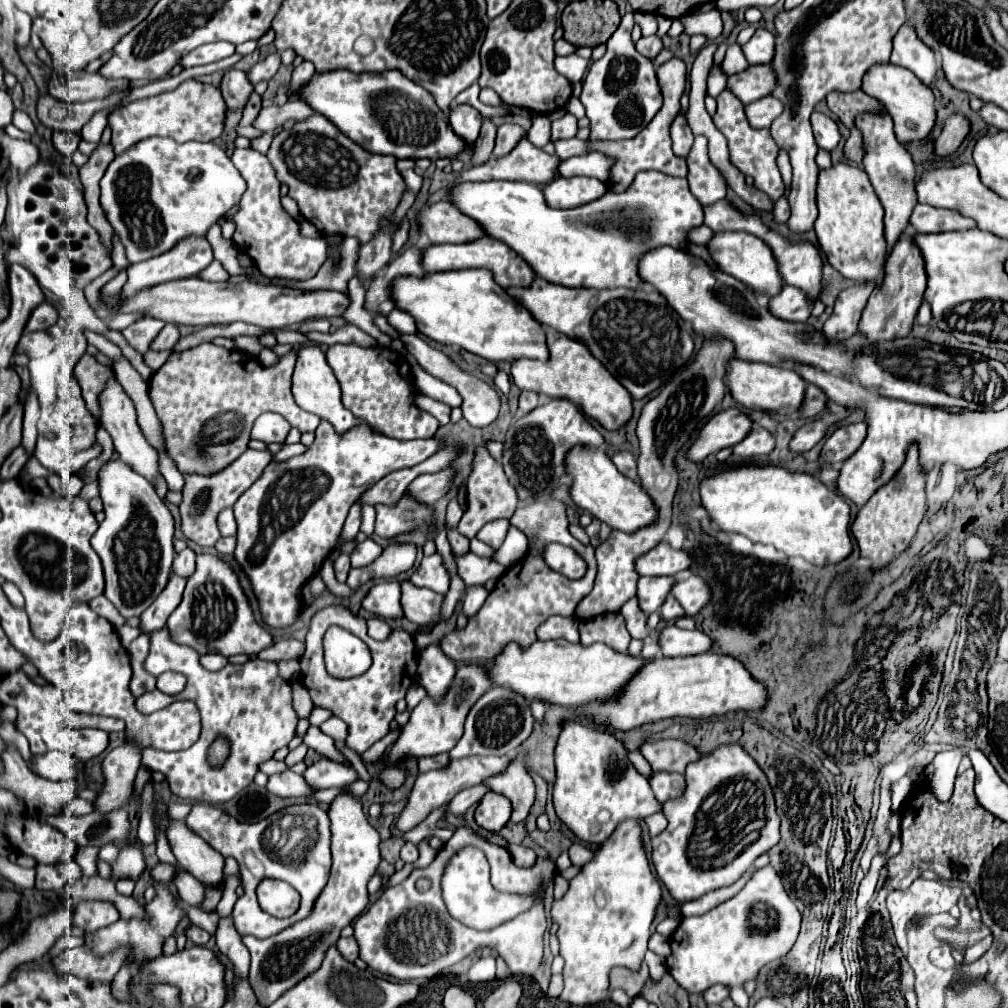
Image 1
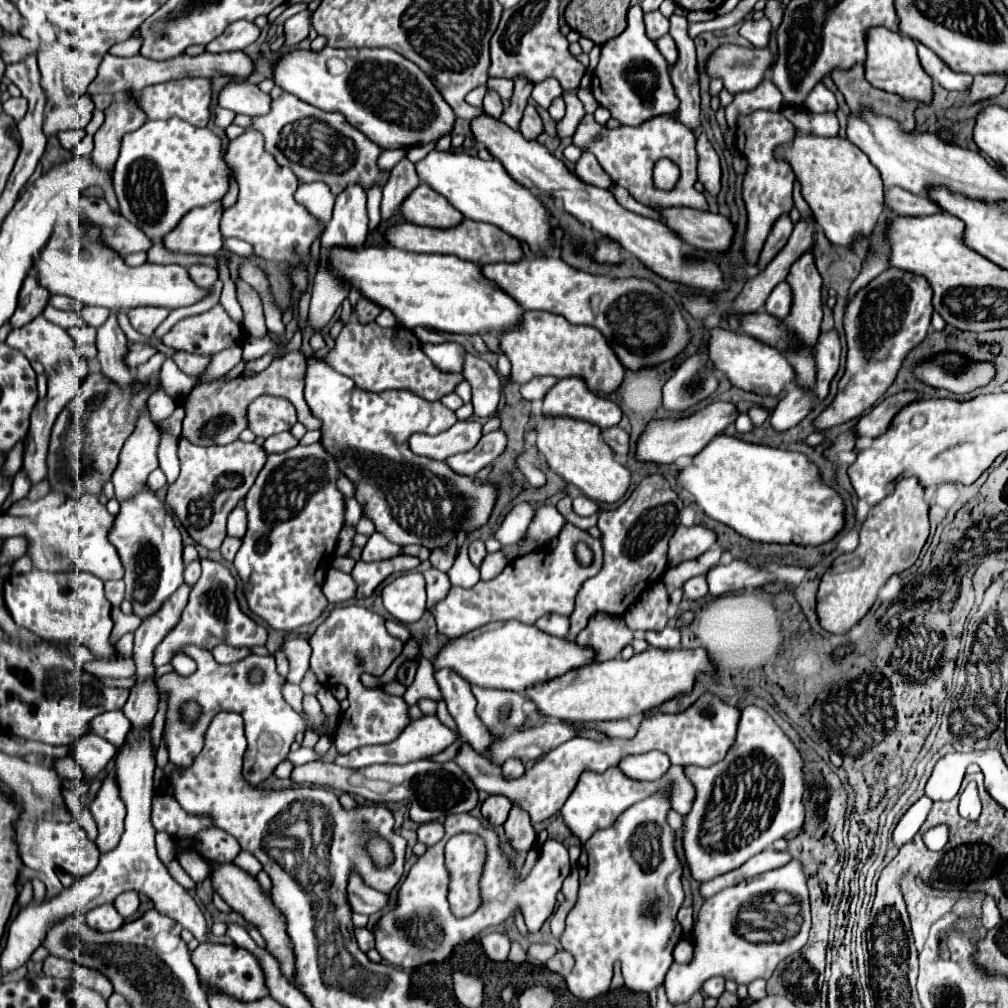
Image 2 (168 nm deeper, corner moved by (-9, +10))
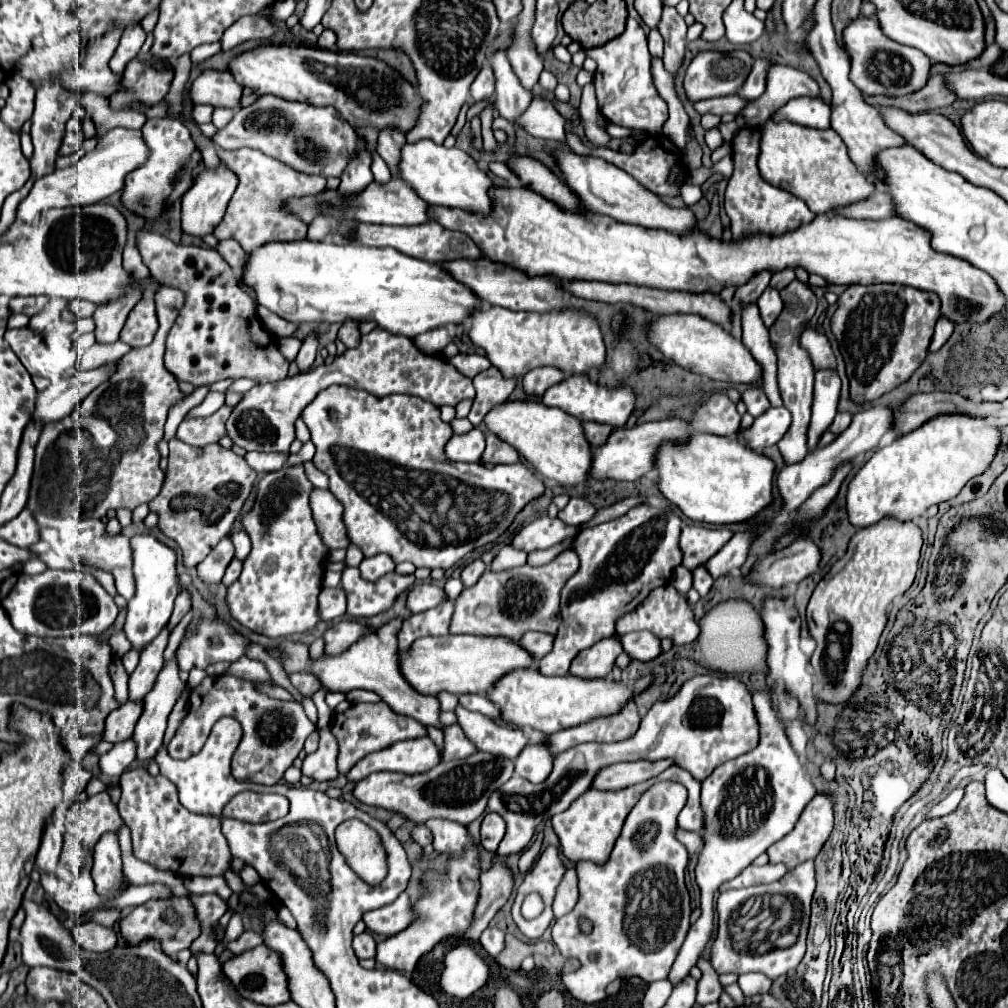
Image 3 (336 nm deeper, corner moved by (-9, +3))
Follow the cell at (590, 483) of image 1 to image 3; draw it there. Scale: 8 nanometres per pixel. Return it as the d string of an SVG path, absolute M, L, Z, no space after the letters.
M512 401L496 405L484 421L488 431L516 447L544 479L554 479L566 489L576 489L590 481L592 447L586 441L580 419L564 413L562 409L546 407L540 401Z

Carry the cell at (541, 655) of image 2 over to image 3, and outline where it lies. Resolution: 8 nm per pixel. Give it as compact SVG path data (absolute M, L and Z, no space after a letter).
M444 635L422 637L414 641L410 653L400 653L400 669L410 685L422 695L436 695L440 691L464 695L464 693L488 693L496 681L514 669L538 671L538 661L516 641L508 637L478 637L478 635Z

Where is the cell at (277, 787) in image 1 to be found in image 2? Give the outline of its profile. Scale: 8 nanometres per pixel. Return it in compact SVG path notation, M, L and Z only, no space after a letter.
M418 760L418 762L410 762L404 766L390 766L390 764L374 764L374 766L366 766L360 770L352 770L352 768L342 768L336 764L326 764L326 762L310 762L304 766L296 766L292 772L292 782L296 784L320 784L320 786L328 786L328 788L336 788L348 794L356 794L362 796L368 802L376 802L376 804L384 804L384 802L400 802L400 800L408 800L410 802L410 818L418 824L430 822L430 820L438 820L440 816L448 816L448 814L464 814L470 812L478 806L478 788L474 786L474 782L470 782L470 778L466 778L466 772L460 770L460 766L456 762L432 762L432 760Z

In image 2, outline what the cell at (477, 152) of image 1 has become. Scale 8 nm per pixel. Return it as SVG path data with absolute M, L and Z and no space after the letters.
M488 90L488 92L486 92L486 96L484 96L484 110L486 110L486 114L490 114L492 118L500 118L504 106L502 106L502 102L500 102L500 96L498 96L494 90Z

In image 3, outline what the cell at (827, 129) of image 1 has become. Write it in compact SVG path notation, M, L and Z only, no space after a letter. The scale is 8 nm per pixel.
M774 65L768 73L764 95L754 99L754 105L748 105L742 111L742 117L736 117L736 123L740 127L762 127L774 111L778 111L794 97L820 97L820 87L808 73L800 69Z

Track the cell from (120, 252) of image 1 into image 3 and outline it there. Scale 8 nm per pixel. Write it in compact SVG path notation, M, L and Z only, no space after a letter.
M116 127L116 129L108 131L106 135L102 135L96 149L86 153L72 167L54 169L54 173L50 173L46 177L40 177L34 183L28 197L20 201L18 211L16 211L16 219L26 223L26 225L38 227L44 221L42 213L46 209L54 209L54 207L64 209L64 207L76 207L76 205L84 207L84 205L90 205L90 203L98 203L98 201L110 197L112 193L120 191L124 187L126 173L134 171L140 163L144 163L146 155L148 155L148 149L146 149L146 143L142 141L140 131Z

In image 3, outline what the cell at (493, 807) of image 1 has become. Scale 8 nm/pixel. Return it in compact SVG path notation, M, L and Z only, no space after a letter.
M486 813L484 821L482 821L482 831L480 831L480 845L488 851L496 851L502 837L506 833L506 821L502 817L498 817L498 813Z

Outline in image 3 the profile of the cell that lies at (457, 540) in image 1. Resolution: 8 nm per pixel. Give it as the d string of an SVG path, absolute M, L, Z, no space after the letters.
M476 559L476 561L472 561L470 565L466 565L466 567L464 567L464 571L462 571L464 587L474 585L474 583L480 579L480 575L482 575L484 571L486 571L486 563L484 563L482 559Z

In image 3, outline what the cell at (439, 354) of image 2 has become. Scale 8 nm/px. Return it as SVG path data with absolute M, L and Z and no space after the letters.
M458 353L456 357L448 359L448 363L454 365L462 375L466 375L470 379L474 375L478 375L480 371L486 371L488 367L492 367L492 363L486 357L482 357L482 355L466 355L466 353Z

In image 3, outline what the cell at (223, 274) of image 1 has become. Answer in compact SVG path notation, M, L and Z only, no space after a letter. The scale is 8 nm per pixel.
M162 287L158 291L156 301L156 313L160 327L156 331L156 337L150 345L132 349L128 355L118 359L118 371L112 375L110 381L102 383L98 389L94 389L88 397L84 397L78 403L78 409L74 409L68 417L48 423L42 431L42 439L38 441L36 449L36 463L34 463L34 481L32 491L28 499L28 507L34 515L40 513L40 509L48 515L62 515L70 509L78 509L82 517L106 517L108 509L128 507L134 509L140 503L152 501L160 489L162 489L162 469L160 469L160 455L156 449L158 439L162 437L162 429L168 417L168 407L182 397L176 377L166 371L164 367L164 347L168 331L172 329L174 321L178 319L180 309L186 303L186 295L180 289Z

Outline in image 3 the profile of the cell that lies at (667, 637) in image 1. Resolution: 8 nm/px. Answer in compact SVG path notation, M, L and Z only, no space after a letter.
M634 631L620 635L622 637L622 647L632 659L640 661L654 661L658 655L662 655L660 639L654 633L648 631Z

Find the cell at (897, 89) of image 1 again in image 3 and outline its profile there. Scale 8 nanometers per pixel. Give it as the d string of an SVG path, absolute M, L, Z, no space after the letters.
M858 17L846 27L846 51L852 59L850 79L864 95L910 95L920 91L930 79L930 59L918 49L900 45L884 35L876 19Z

